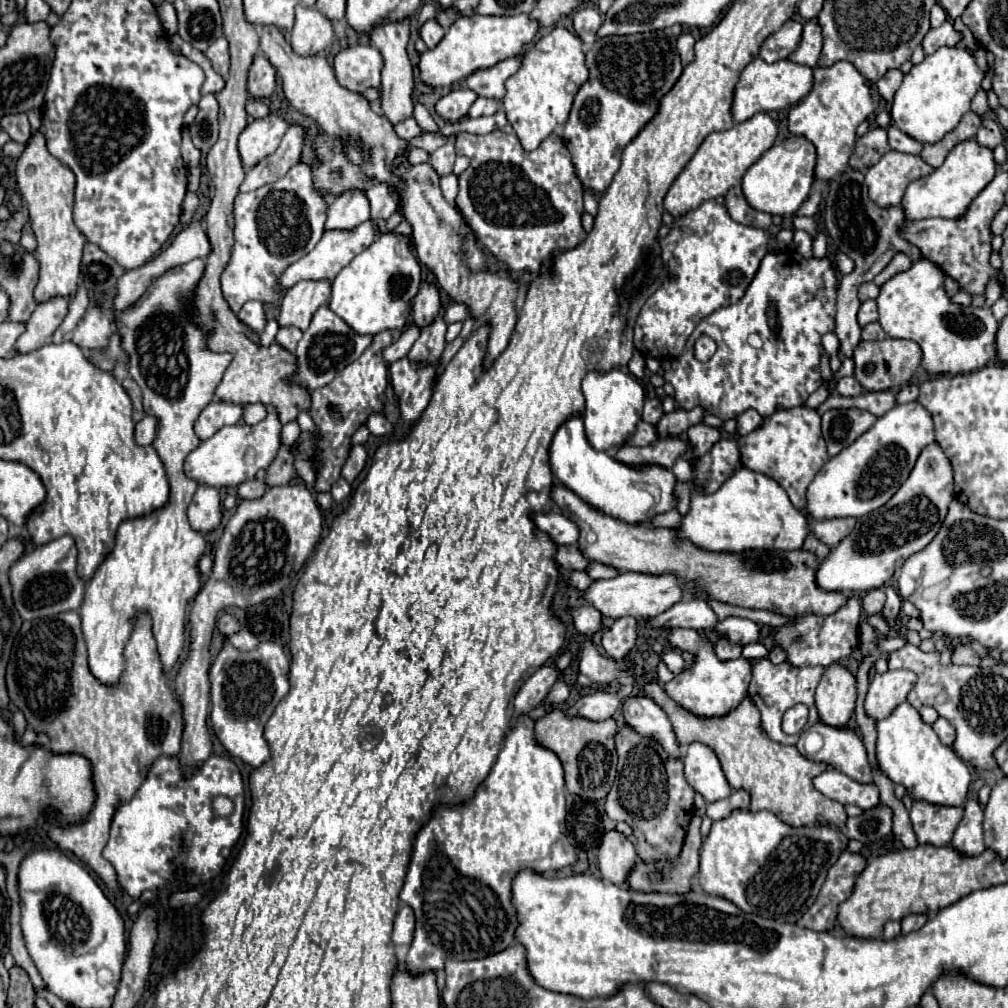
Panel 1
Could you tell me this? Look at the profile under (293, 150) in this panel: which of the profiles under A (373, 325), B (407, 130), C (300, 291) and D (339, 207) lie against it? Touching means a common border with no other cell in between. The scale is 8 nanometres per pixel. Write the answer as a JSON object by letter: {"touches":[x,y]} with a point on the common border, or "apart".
{"A":"apart","B":"apart","C":"apart","D":"apart"}

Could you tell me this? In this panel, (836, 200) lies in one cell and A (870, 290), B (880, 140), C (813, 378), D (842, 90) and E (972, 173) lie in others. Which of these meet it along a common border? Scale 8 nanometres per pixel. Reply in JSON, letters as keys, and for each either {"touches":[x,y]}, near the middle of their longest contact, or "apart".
{"A":{"touches":[858,289]},"B":{"touches":[856,169]},"C":{"touches":[835,304]},"D":{"touches":[839,174]},"E":{"touches":[903,211]}}

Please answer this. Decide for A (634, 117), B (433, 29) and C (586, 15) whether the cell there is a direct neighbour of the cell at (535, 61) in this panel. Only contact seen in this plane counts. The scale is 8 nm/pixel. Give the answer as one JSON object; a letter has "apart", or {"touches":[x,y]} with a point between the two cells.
{"A":{"touches":[579,87]},"B":"apart","C":{"touches":[578,36]}}

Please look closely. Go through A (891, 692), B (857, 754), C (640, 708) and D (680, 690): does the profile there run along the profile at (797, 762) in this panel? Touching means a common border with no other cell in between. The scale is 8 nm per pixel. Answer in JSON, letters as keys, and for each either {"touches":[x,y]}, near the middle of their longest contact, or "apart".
{"A":"apart","B":{"touches":[810,759]},"C":{"touches":[667,717]},"D":{"touches":[696,713]}}

